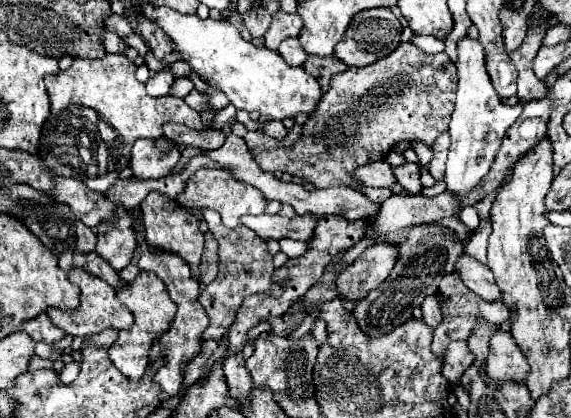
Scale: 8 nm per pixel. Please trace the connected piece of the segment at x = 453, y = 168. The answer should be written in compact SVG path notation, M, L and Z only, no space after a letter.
M469 37L459 41L457 75L459 75L459 89L455 99L455 111L449 123L451 147L443 181L447 185L447 193L455 197L467 197L467 193L471 193L471 189L475 189L475 185L479 185L479 181L491 169L491 161L495 161L495 153L501 145L503 133L507 131L511 121L519 117L521 105L509 107L499 101L485 71L485 55L479 41L473 41Z

